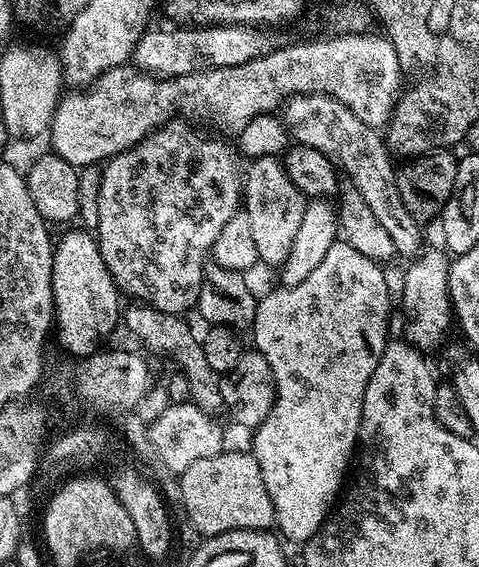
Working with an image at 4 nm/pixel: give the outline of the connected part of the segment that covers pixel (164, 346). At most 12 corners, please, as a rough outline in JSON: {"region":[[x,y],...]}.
{"region":[[147,303],[122,313],[150,352],[177,365],[192,404],[225,408],[221,374],[183,316]]}

